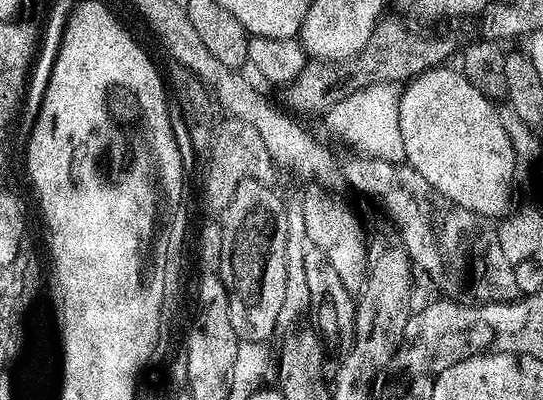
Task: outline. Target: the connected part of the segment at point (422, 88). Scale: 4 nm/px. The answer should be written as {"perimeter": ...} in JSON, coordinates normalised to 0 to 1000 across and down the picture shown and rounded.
{"perimeter":[[[823,163],[799,168],[781,188],[755,200],[740,220],[735,243],[735,320],[748,405],[768,433],[775,433],[797,463],[797,473],[823,495],[831,513],[855,518],[877,543],[932,540],[947,460],[945,368],[924,323],[913,260],[888,238],[853,190],[851,175],[829,178],[827,170]]]}

